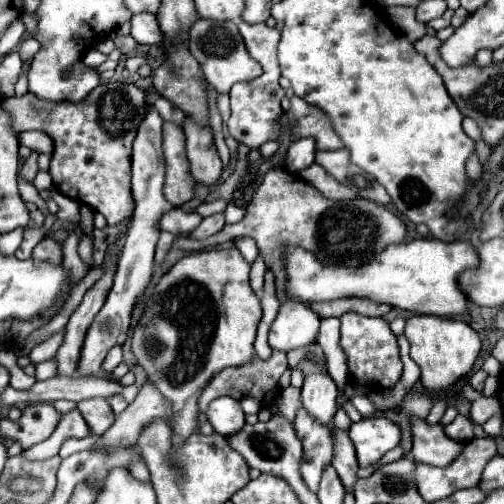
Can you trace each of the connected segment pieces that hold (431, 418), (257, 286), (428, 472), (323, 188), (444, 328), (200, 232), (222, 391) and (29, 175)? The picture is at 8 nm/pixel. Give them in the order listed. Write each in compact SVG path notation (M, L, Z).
M439 400L433 404L426 421L429 424L439 423L443 417L445 410L447 408L447 403L444 400Z
M259 256L255 260L255 264L251 264L251 288L255 292L263 290L263 274L265 274L265 270L267 270L267 266L263 264L263 258Z
M473 438L469 442L465 442L463 452L445 468L437 468L437 466L429 466L423 462L415 462L415 486L419 490L419 494L423 496L425 502L433 502L433 500L441 500L451 496L457 490L463 488L473 488L479 484L481 480L481 472L485 468L485 464L497 454L497 444L493 438Z
M313 164L309 168L305 168L303 172L299 172L299 176L311 184L315 190L319 190L323 196L331 198L331 200L347 200L347 198L355 198L357 192L353 192L351 188L347 188L345 184L339 184L331 174L325 172L325 168L321 168L319 164Z
M411 316L405 322L405 338L411 344L411 358L421 368L421 382L425 390L441 390L467 374L479 356L481 340L475 330L459 320L435 316Z
M213 214L209 218L203 218L203 222L189 234L189 238L193 240L203 240L207 236L217 234L221 228L225 226L225 216L223 214Z
M273 352L273 356L267 362L261 360L261 358L253 358L249 364L243 364L239 368L223 368L217 376L211 378L209 386L205 388L203 396L199 398L199 410L205 412L207 406L209 406L209 402L215 400L215 398L219 398L219 396L231 396L235 400L243 400L245 396L253 396L253 398L257 398L263 404L271 404L277 398L277 394L279 394L277 380L279 380L279 376L287 368L289 366L287 366L287 358L285 358L283 352Z
M31 152L31 156L25 160L25 164L23 164L23 168L21 168L21 172L19 172L19 176L23 176L23 178L27 178L27 180L33 180L35 178L35 174L37 174L37 156L39 156L39 152Z

